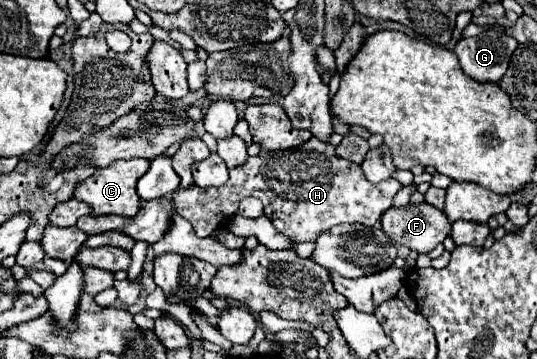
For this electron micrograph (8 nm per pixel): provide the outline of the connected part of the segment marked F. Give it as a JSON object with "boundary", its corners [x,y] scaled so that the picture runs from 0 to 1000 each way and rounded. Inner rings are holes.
{"boundary":[[[801,565],[726,577],[711,599],[711,643],[741,682],[752,682],[775,705],[801,705],[823,677],[842,638],[842,621],[827,588]]]}

